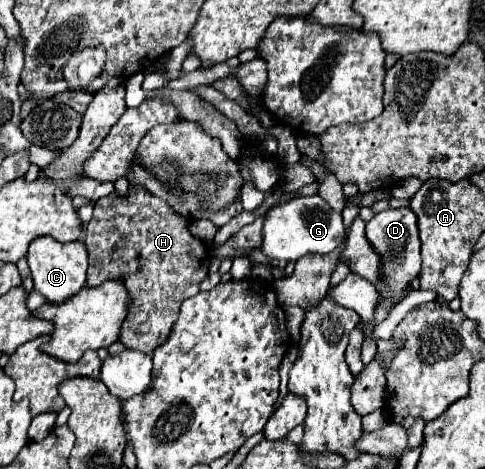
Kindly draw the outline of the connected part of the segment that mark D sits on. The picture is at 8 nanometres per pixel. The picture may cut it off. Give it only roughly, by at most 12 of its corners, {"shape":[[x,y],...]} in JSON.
{"shape":[[390,208],[366,224],[380,256],[380,300],[400,302],[422,270],[416,216]]}

